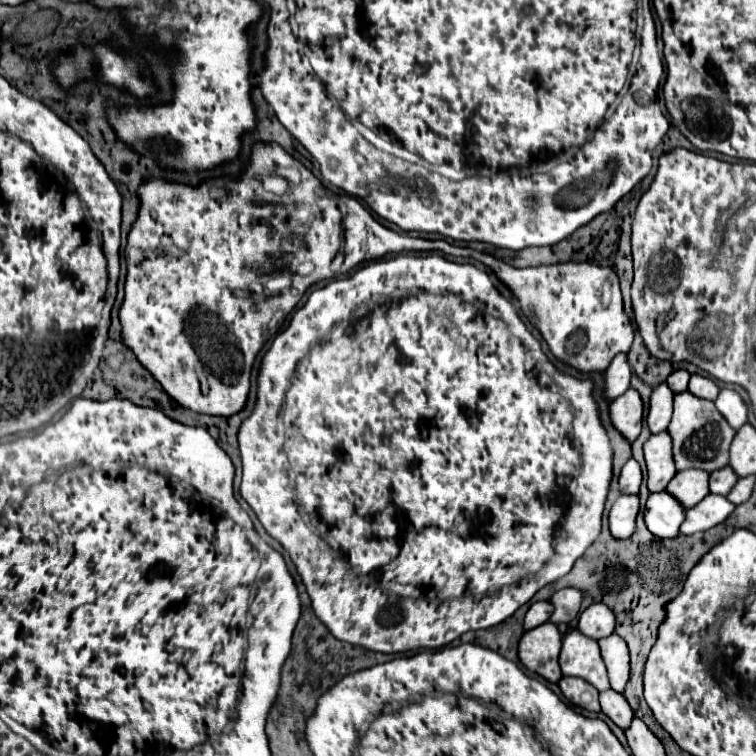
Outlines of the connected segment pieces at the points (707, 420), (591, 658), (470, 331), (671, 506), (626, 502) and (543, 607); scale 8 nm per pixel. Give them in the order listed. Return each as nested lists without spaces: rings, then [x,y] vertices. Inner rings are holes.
[[[689,391],[675,395],[673,417],[667,427],[667,433],[671,435],[673,441],[673,461],[677,473],[685,469],[703,469],[707,473],[721,469],[723,465],[727,465],[729,445],[735,437],[735,431],[727,425],[727,421],[723,421],[723,417],[719,417],[715,405],[711,401],[691,395]]]
[[[573,629],[563,639],[563,649],[559,655],[559,667],[565,677],[579,677],[591,683],[599,693],[609,689],[607,669],[603,665],[597,641],[589,637],[581,637],[577,629]]]
[[[400,253],[393,259],[375,261],[359,269],[351,277],[331,281],[327,287],[313,291],[307,303],[299,311],[295,311],[295,315],[289,321],[289,327],[275,337],[271,349],[265,353],[261,361],[255,409],[239,429],[239,449],[243,457],[241,497],[255,511],[265,531],[273,539],[277,539],[283,545],[283,549],[289,553],[291,561],[295,563],[307,587],[315,615],[339,641],[361,645],[377,653],[441,649],[467,631],[489,629],[503,623],[523,603],[527,603],[541,587],[567,575],[573,563],[587,551],[591,541],[595,541],[595,537],[601,533],[601,515],[603,515],[609,483],[611,483],[613,453],[611,453],[609,437],[599,421],[599,409],[591,391],[593,391],[593,385],[589,379],[575,379],[571,375],[557,371],[557,367],[541,351],[539,341],[525,329],[515,307],[493,287],[491,277],[485,271],[477,269],[473,264],[449,261],[439,254],[422,257]],[[395,289],[411,289],[411,293],[395,293],[395,297],[371,297],[371,295],[389,295]],[[459,299],[481,299],[483,305],[475,309],[475,305],[463,305],[463,301]],[[507,327],[519,341],[511,341],[511,333],[507,333]],[[335,385],[341,385],[341,401],[335,401]],[[571,407],[575,411],[573,441],[579,447],[579,451],[571,441]],[[283,425],[287,433],[287,455],[283,451],[283,445],[285,445]]]
[[[667,491],[651,493],[645,503],[645,525],[659,539],[671,539],[679,535],[685,509],[669,497]]]
[[[619,497],[609,511],[609,531],[613,539],[629,539],[635,529],[635,517],[639,511],[639,497]]]
[[[549,601],[533,603],[531,609],[529,609],[527,615],[525,615],[525,623],[523,623],[523,627],[525,627],[525,631],[535,629],[535,627],[547,623],[549,617],[551,617],[551,605],[549,605]]]

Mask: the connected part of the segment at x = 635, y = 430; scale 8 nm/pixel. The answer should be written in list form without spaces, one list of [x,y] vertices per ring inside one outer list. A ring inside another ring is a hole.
[[[629,389],[621,397],[617,397],[609,405],[609,419],[611,425],[629,441],[633,443],[641,433],[643,423],[643,403],[637,391]]]

